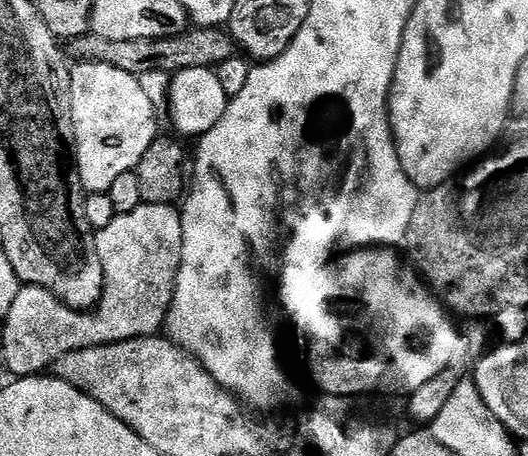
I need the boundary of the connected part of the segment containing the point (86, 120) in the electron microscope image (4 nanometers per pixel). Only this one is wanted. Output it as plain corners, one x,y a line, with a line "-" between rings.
79,62
70,72
70,119
74,129
72,139
72,158
78,161
78,178
82,181
83,191
92,194
105,194
112,183
124,172
137,171
144,152
159,137
156,107
148,100
144,88
140,88
138,75
120,72
112,64
99,62

